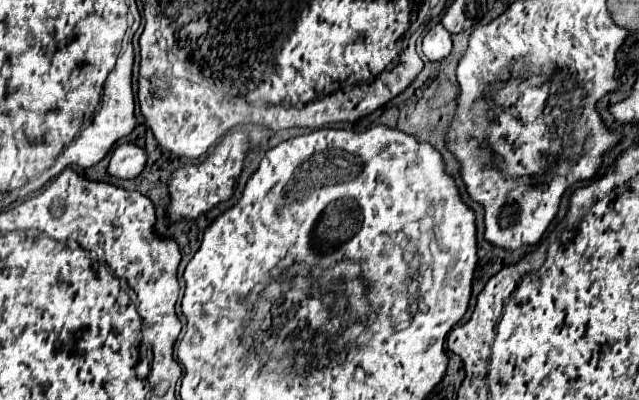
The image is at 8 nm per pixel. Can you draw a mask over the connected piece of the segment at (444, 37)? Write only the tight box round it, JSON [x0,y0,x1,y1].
[422,24,452,62]

